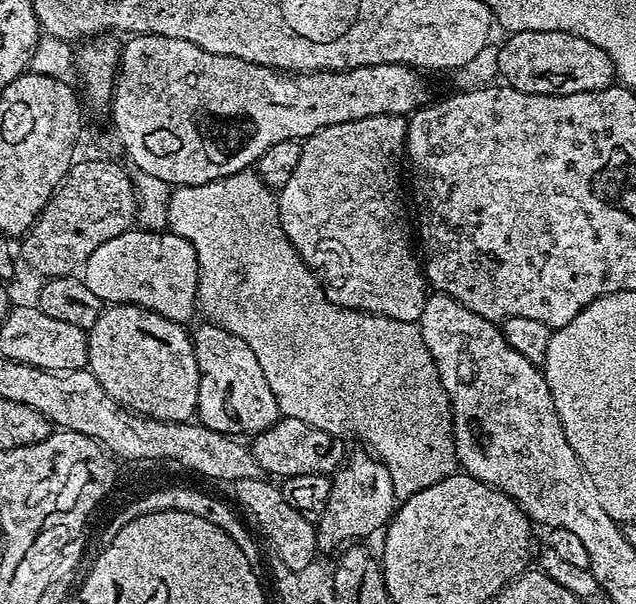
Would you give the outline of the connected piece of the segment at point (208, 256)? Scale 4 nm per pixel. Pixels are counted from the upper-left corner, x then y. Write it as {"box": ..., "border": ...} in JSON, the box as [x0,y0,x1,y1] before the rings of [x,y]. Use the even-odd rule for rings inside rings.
{"box":[167,169,457,500],"border":[[[251,169],[226,176],[222,180],[207,182],[201,186],[177,186],[171,191],[168,206],[167,229],[171,233],[182,236],[194,248],[196,263],[200,269],[200,285],[198,287],[198,310],[205,314],[211,325],[220,327],[234,336],[238,336],[258,356],[258,365],[262,368],[262,376],[266,376],[266,384],[270,384],[270,392],[274,392],[274,400],[278,404],[281,415],[285,418],[302,420],[315,430],[324,430],[333,436],[340,434],[357,434],[365,442],[367,449],[383,462],[388,469],[390,480],[396,489],[396,497],[405,500],[449,478],[457,469],[456,449],[452,439],[452,409],[448,403],[446,392],[438,380],[438,372],[434,368],[434,360],[422,340],[422,332],[415,322],[390,320],[377,314],[363,314],[361,310],[341,310],[324,294],[316,273],[298,256],[294,244],[286,236],[280,223],[280,203],[277,195],[268,189],[259,174]]]}

